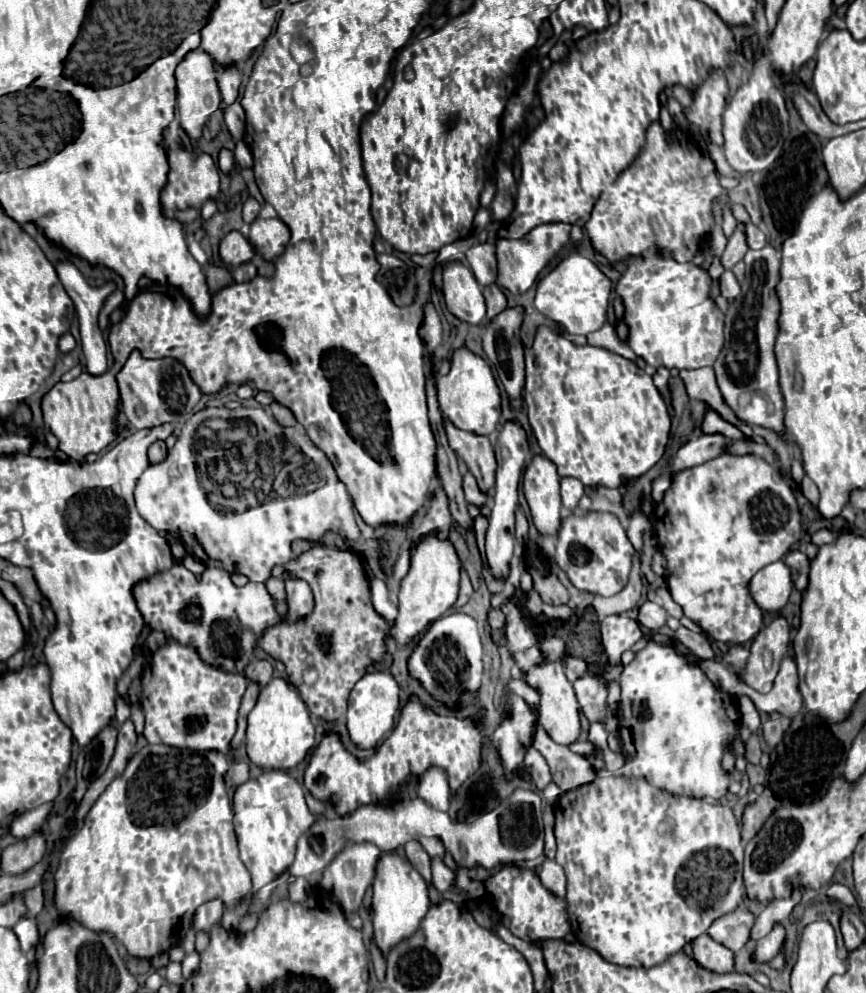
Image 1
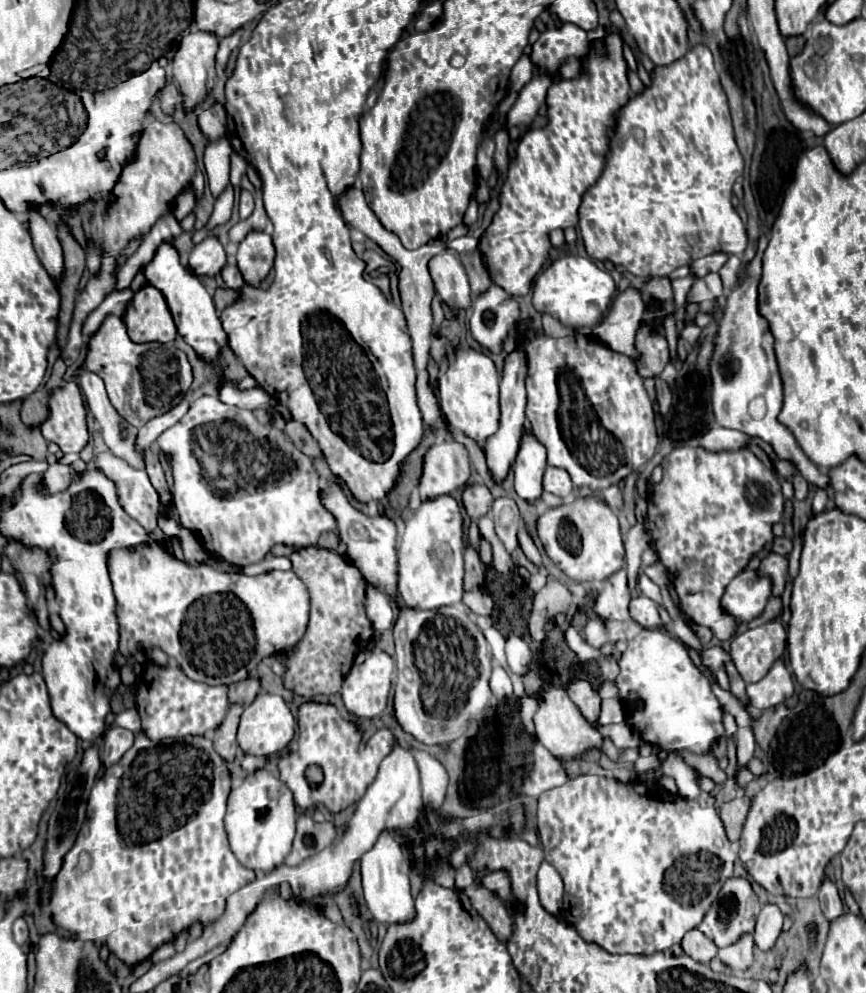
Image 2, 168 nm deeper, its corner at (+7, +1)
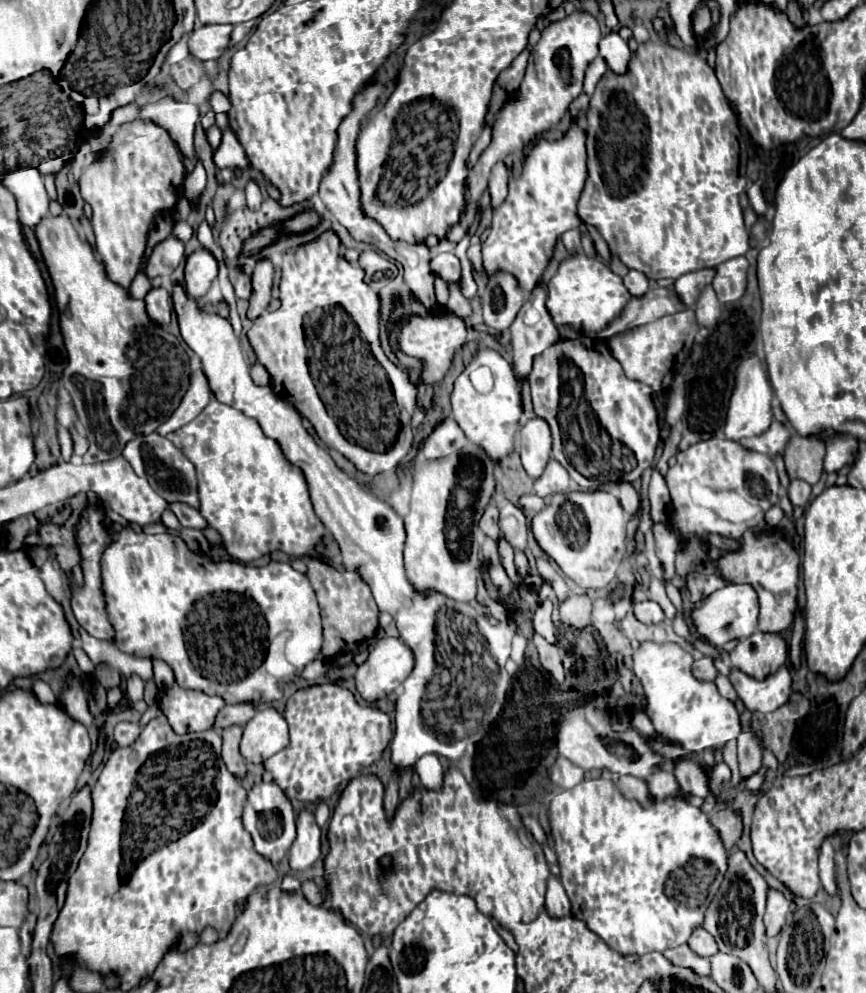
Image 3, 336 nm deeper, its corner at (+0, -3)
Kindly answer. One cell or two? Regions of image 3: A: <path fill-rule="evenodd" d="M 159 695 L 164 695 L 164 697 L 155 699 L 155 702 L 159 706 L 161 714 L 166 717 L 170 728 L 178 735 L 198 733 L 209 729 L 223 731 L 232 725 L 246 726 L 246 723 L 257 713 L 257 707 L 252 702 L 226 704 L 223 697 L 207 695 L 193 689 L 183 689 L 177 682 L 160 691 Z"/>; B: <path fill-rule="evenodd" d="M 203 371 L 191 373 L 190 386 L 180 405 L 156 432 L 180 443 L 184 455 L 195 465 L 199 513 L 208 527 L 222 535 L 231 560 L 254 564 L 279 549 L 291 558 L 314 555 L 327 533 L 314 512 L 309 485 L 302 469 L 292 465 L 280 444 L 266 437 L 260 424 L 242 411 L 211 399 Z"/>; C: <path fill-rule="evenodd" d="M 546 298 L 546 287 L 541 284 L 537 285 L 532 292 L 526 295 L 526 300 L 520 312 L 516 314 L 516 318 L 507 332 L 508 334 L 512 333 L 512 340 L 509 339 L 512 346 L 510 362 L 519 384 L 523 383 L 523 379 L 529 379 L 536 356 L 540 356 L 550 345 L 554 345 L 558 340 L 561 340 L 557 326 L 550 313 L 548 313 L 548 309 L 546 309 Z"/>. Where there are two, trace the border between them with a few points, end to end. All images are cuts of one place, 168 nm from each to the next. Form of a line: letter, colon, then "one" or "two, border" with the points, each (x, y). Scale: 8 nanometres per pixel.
A: two, border (227, 704), (215, 716), (212, 725), (214, 728)
B: two, border (210, 400), (195, 417), (182, 427), (170, 432), (167, 436)
C: one

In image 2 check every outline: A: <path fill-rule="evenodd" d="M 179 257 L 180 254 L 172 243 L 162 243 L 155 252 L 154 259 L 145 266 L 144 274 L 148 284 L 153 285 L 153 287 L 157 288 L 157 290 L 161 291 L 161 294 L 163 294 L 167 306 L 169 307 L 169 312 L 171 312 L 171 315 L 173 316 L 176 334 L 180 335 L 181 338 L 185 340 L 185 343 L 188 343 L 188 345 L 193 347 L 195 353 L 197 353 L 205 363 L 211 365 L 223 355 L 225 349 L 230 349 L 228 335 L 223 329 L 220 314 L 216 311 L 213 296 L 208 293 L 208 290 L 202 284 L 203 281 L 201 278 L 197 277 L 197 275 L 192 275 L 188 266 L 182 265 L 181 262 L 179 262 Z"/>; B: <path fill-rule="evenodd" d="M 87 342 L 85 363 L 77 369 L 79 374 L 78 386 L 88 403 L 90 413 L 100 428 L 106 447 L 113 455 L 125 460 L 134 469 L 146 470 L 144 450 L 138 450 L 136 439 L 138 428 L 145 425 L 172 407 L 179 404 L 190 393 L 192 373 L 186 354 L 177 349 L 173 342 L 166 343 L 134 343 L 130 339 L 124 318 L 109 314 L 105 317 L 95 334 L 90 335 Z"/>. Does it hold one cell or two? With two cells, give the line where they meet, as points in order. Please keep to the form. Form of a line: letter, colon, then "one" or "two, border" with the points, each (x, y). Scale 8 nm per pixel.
A: one
B: two, border (79, 375), (83, 370), (94, 372), (103, 381), (110, 404), (137, 428)

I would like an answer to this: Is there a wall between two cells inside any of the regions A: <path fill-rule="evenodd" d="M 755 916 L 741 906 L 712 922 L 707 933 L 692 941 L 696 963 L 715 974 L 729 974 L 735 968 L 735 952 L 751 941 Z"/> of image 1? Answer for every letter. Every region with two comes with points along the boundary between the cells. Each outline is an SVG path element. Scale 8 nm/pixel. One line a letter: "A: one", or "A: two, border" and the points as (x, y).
A: two, border (707, 932), (716, 941), (725, 945), (734, 953)

